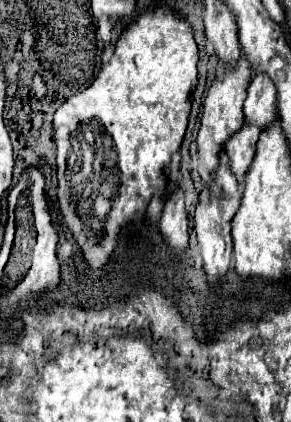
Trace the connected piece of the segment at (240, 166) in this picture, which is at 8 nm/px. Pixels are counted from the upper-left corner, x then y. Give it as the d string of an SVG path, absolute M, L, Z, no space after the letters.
M243 124L241 130L227 142L227 156L231 160L231 172L239 180L239 186L243 188L245 184L245 174L249 170L249 164L253 162L253 156L257 152L257 140L259 140L261 130L255 126Z

